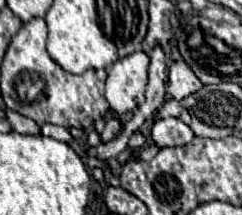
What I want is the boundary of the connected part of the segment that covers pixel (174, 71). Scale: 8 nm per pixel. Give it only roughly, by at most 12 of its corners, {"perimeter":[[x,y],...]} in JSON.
{"perimeter":[[185,60],[169,68],[169,94],[183,100],[203,88]]}

